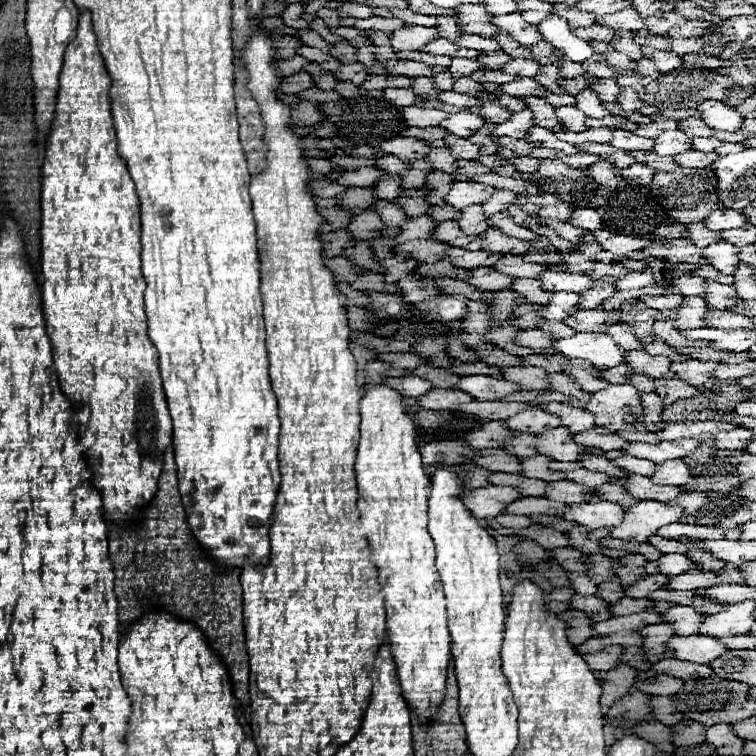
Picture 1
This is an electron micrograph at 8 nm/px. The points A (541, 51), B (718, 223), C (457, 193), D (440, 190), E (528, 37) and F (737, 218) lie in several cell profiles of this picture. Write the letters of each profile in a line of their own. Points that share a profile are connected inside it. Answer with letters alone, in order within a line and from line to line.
A
B F
C
D
E

